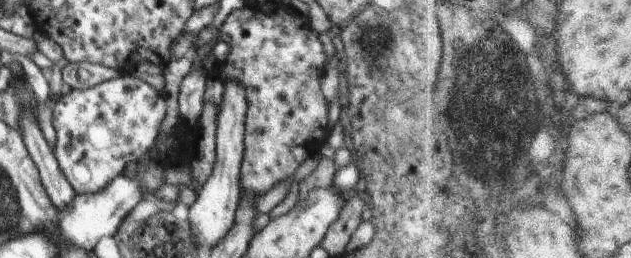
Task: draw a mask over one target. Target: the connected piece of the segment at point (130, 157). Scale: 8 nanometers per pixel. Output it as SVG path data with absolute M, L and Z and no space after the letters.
M135 75L117 76L96 85L62 95L52 108L53 127L57 133L55 157L59 167L78 194L94 194L103 191L117 176L123 175L129 163L139 162L155 145L167 102L163 95Z

